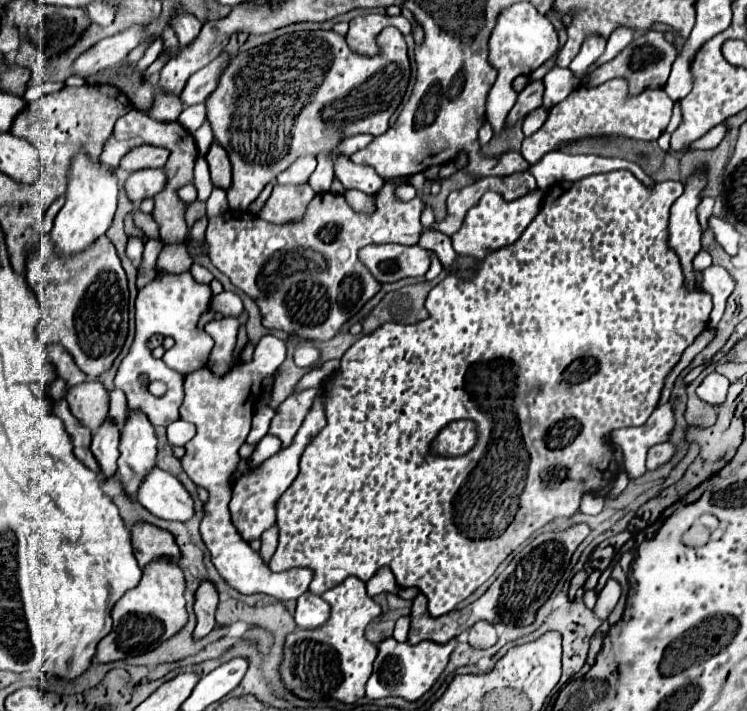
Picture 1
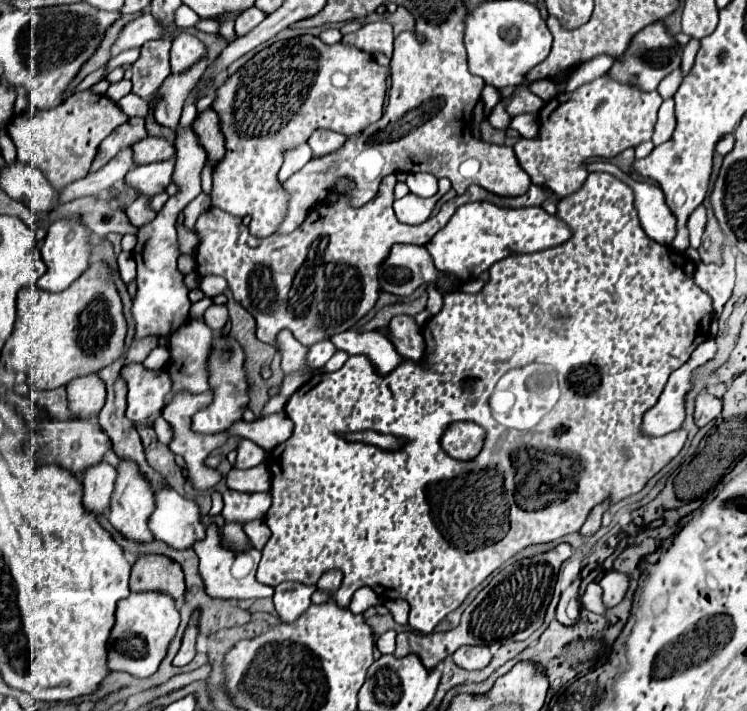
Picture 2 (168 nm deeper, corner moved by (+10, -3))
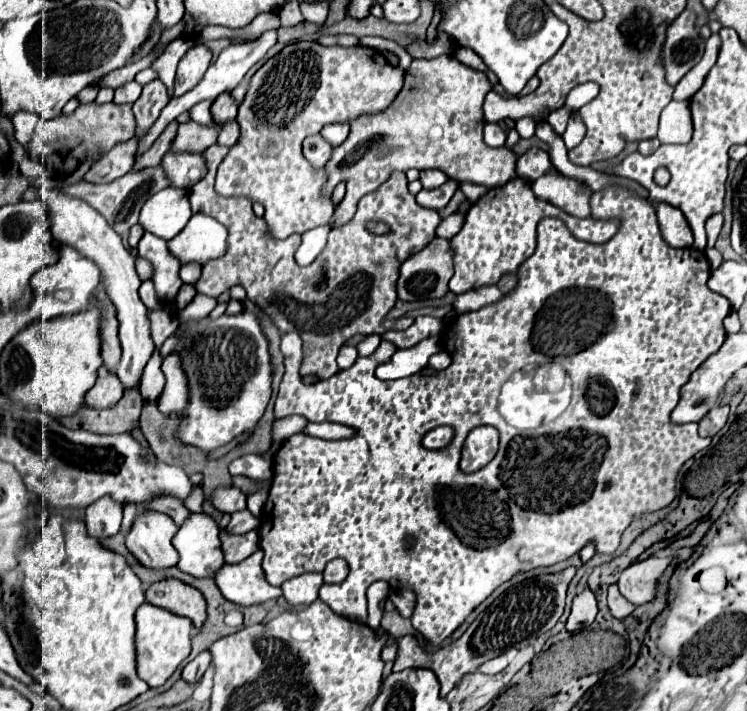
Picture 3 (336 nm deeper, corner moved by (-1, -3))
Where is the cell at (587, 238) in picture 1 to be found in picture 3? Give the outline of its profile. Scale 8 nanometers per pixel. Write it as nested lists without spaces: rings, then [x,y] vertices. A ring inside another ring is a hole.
[[[610,185],[602,191],[592,193],[590,209],[592,209],[594,219],[602,219],[602,221],[618,219],[620,223],[618,223],[616,235],[602,245],[582,243],[582,241],[572,237],[572,234],[560,219],[543,219],[537,227],[538,247],[536,247],[534,255],[518,267],[516,287],[492,305],[484,305],[484,307],[480,307],[478,311],[472,311],[472,313],[460,313],[454,321],[450,321],[442,329],[442,335],[440,335],[442,349],[448,355],[452,355],[452,365],[446,367],[444,371],[416,373],[412,377],[404,377],[404,379],[396,379],[396,381],[380,381],[374,375],[376,367],[387,362],[387,359],[391,358],[397,350],[391,342],[382,340],[380,346],[372,355],[358,357],[356,363],[350,369],[338,371],[336,375],[332,375],[326,381],[304,385],[300,381],[300,373],[298,373],[298,367],[300,367],[300,337],[290,335],[290,333],[282,337],[280,349],[284,353],[286,373],[284,373],[284,379],[280,383],[280,393],[278,393],[276,407],[274,407],[274,417],[280,419],[284,415],[294,415],[296,413],[296,415],[304,415],[312,423],[334,421],[334,423],[352,425],[354,429],[358,429],[358,433],[352,439],[342,439],[342,441],[324,441],[324,439],[314,439],[314,437],[302,433],[302,435],[296,435],[296,437],[290,437],[288,441],[284,441],[282,447],[278,449],[278,453],[274,455],[274,481],[272,481],[272,487],[270,487],[270,501],[266,501],[264,513],[260,517],[260,549],[264,551],[264,573],[266,573],[266,579],[272,585],[282,585],[284,581],[288,581],[292,577],[298,577],[302,573],[322,571],[328,561],[332,561],[336,557],[342,557],[350,565],[350,573],[348,573],[346,581],[338,583],[338,585],[326,585],[326,587],[320,589],[320,599],[328,607],[332,607],[342,617],[354,619],[358,623],[366,623],[368,616],[366,589],[374,581],[386,581],[390,585],[390,589],[396,589],[396,591],[412,589],[416,593],[416,607],[414,607],[414,613],[412,613],[414,629],[420,631],[428,641],[442,643],[474,611],[474,607],[478,607],[498,585],[502,585],[504,581],[508,581],[516,573],[564,561],[564,559],[572,557],[574,553],[578,553],[588,541],[596,543],[598,553],[614,553],[618,543],[620,543],[620,535],[624,533],[624,529],[630,525],[630,521],[634,517],[638,517],[646,511],[656,511],[656,509],[668,505],[674,499],[674,479],[676,479],[678,469],[692,455],[696,455],[700,449],[704,449],[708,445],[708,441],[698,435],[698,423],[672,425],[670,423],[670,413],[680,399],[680,387],[698,369],[698,365],[702,361],[706,361],[708,355],[718,351],[720,345],[724,343],[726,331],[724,331],[722,319],[730,313],[730,305],[722,295],[716,295],[708,289],[706,281],[708,281],[708,275],[710,275],[710,263],[708,263],[708,259],[702,251],[698,251],[698,249],[676,251],[676,249],[672,249],[664,243],[664,239],[660,237],[660,231],[658,231],[654,205],[648,199],[640,197],[638,193],[634,193],[626,187]],[[546,361],[560,363],[568,371],[568,375],[572,379],[572,403],[568,405],[568,409],[556,421],[552,421],[548,425],[542,425],[538,429],[520,431],[516,427],[510,427],[500,417],[500,413],[496,411],[498,409],[500,387],[508,381],[508,377],[514,371],[518,371],[518,369],[522,369],[530,363],[544,365]],[[440,425],[450,425],[454,429],[454,441],[450,441],[450,445],[444,447],[444,449],[426,451],[420,443],[424,433],[428,433],[430,429],[440,427]],[[476,425],[492,425],[500,431],[500,451],[480,471],[464,473],[458,467],[460,449],[462,449],[462,443],[464,443],[466,435]]]

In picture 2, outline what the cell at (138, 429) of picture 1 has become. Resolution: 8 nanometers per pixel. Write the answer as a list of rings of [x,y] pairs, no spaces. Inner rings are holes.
[[[119,461],[117,467],[117,485],[115,493],[111,499],[111,509],[109,509],[109,523],[129,541],[135,543],[149,543],[153,541],[153,533],[147,527],[147,521],[153,513],[153,491],[149,481],[139,473],[139,467],[133,461]]]

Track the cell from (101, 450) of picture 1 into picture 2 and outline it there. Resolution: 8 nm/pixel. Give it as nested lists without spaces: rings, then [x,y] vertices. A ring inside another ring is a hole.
[[[109,463],[93,465],[85,471],[81,479],[85,511],[95,513],[99,517],[109,509],[115,477],[117,477],[117,471]]]

